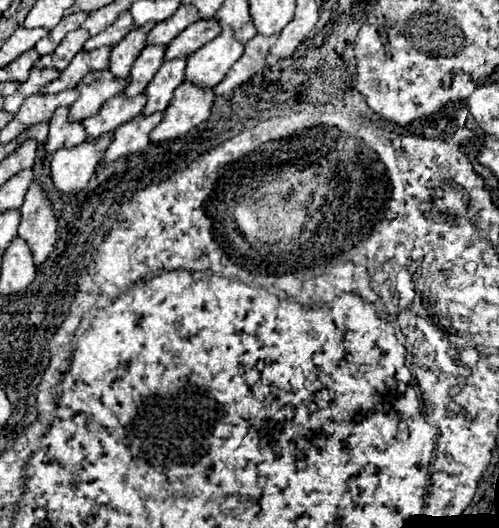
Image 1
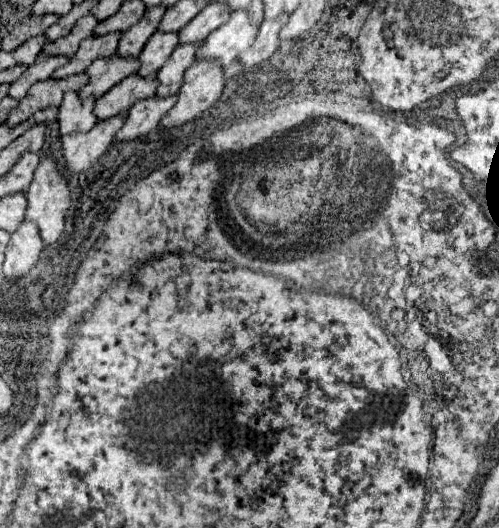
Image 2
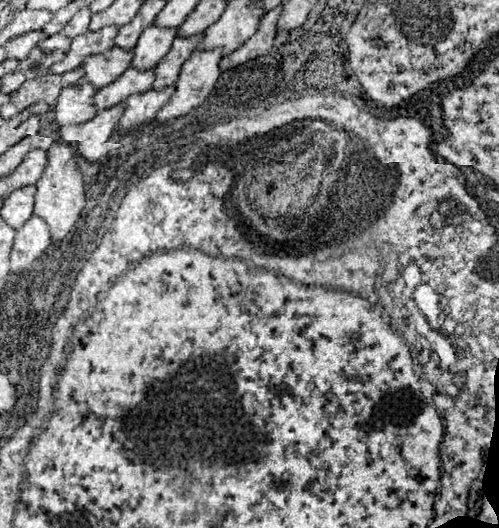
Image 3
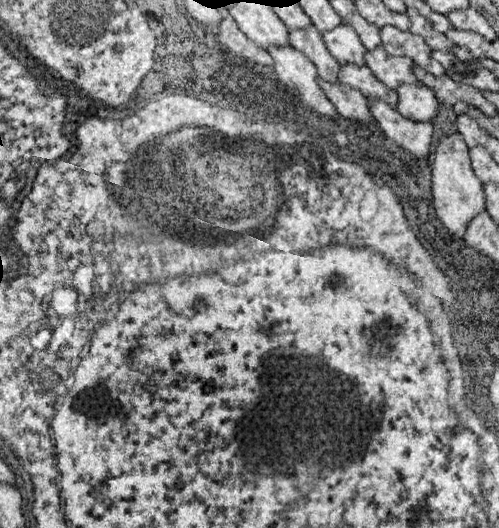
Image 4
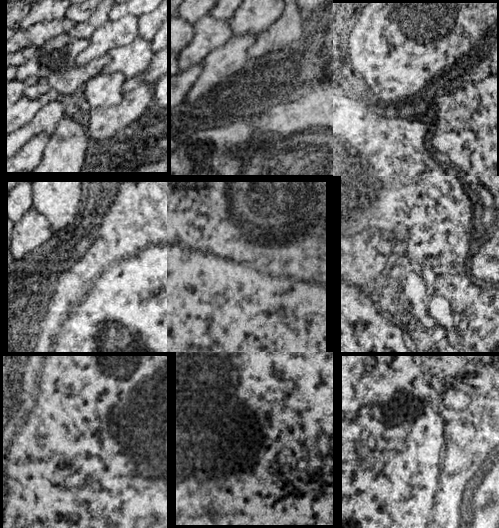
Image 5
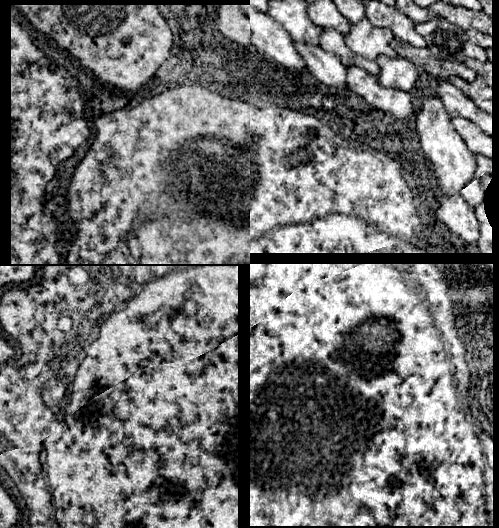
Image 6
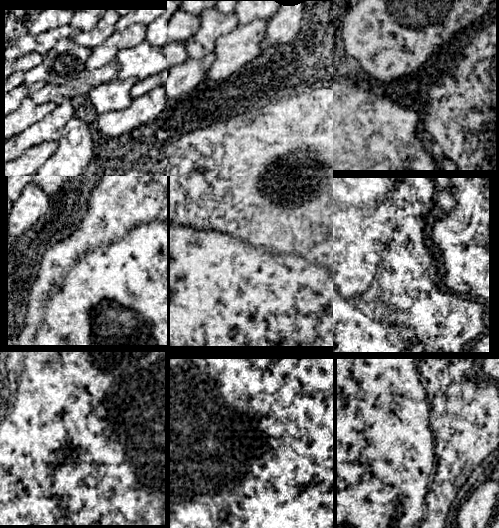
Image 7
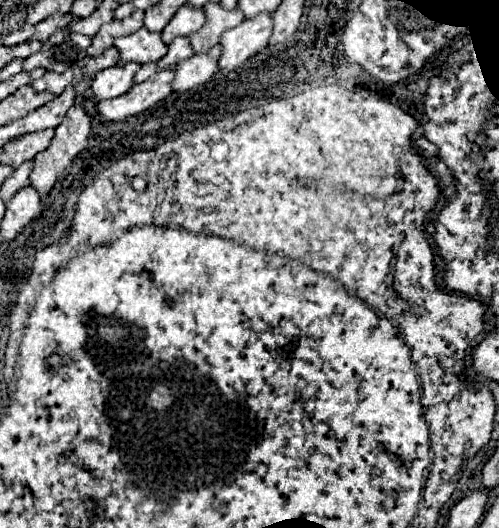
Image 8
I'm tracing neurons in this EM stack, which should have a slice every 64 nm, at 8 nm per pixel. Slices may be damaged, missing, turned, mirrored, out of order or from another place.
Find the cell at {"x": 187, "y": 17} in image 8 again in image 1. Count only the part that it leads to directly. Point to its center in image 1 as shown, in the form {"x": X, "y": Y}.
{"x": 151, "y": 58}

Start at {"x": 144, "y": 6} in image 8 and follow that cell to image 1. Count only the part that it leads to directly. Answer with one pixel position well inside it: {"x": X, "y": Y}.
{"x": 115, "y": 34}

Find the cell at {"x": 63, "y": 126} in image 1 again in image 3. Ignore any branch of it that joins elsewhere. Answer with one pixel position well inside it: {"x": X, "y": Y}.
{"x": 73, "y": 107}

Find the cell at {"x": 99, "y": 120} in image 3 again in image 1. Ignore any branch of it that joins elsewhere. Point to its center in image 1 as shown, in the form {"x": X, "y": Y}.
{"x": 71, "y": 171}

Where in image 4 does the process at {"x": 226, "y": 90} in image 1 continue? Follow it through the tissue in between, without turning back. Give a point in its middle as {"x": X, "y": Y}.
{"x": 229, "y": 35}

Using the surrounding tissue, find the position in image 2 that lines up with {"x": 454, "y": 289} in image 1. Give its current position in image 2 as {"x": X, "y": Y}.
{"x": 449, "y": 299}

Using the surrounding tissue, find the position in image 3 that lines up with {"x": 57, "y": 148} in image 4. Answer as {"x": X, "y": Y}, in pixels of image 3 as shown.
{"x": 442, "y": 144}

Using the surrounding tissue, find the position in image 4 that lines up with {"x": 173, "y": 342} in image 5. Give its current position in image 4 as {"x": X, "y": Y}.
{"x": 308, "y": 334}

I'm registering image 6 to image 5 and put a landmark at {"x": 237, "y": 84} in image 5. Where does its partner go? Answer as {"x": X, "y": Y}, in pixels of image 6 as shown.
{"x": 268, "y": 67}

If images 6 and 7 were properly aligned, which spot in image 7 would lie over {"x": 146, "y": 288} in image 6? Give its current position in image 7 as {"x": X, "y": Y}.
{"x": 339, "y": 294}

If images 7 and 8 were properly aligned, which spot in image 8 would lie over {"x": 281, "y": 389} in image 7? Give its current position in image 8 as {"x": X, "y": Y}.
{"x": 278, "y": 383}

